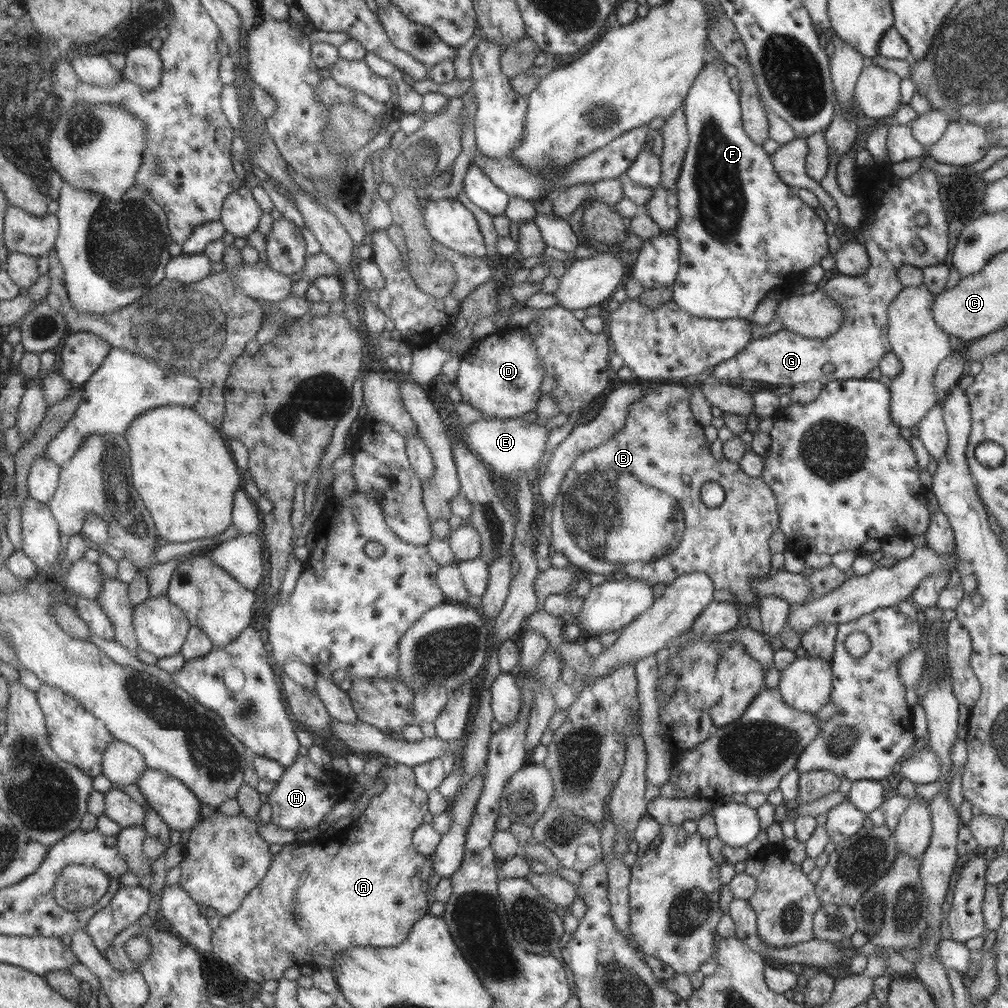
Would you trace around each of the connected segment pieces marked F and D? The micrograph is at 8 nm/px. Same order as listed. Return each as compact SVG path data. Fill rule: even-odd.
M723 59L712 60L703 63L697 76L692 80L691 86L686 92L682 109L686 120L686 129L688 132L688 147L682 160L682 165L675 184L676 197L678 200L679 220L674 228L677 237L678 247L678 271L675 280L672 282L672 300L677 306L691 314L691 316L701 317L704 319L727 319L741 318L747 319L756 309L763 298L770 295L772 290L786 289L787 278L793 278L790 288L803 283L802 274L806 268L818 264L823 256L827 256L827 234L825 233L824 224L817 214L813 212L814 208L804 204L796 195L793 188L783 184L777 173L773 170L770 155L763 151L759 144L751 142L747 138L741 124L740 104L738 95L729 87L729 79L723 73L726 62Z
M526 327L496 330L476 340L460 357L457 379L454 383L461 394L461 401L481 413L483 419L511 419L522 417L527 412L535 411L535 406L542 396L539 386L543 380L542 366L538 359L534 338Z

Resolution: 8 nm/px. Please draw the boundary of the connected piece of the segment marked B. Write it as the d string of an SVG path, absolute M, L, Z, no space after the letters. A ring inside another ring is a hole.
M661 384L645 388L643 395L629 405L625 425L617 435L609 438L605 443L587 450L572 463L569 471L565 473L564 480L559 485L560 491L556 494L552 502L551 518L549 525L551 528L551 548L554 552L560 552L567 557L571 566L577 568L583 575L602 574L617 570L626 574L627 577L646 580L649 584L665 584L666 586L675 580L675 577L692 572L704 572L712 580L715 590L728 590L734 596L734 600L741 604L751 605L755 598L750 580L752 578L762 578L767 576L771 568L771 552L767 546L769 537L779 526L779 513L777 512L775 497L771 489L762 481L762 477L745 475L739 468L739 464L722 458L717 462L711 455L711 444L705 439L704 430L693 418L689 409L689 389L684 386L674 386L671 384ZM705 482L716 482L724 490L724 499L718 507L707 507L699 499L699 488Z

